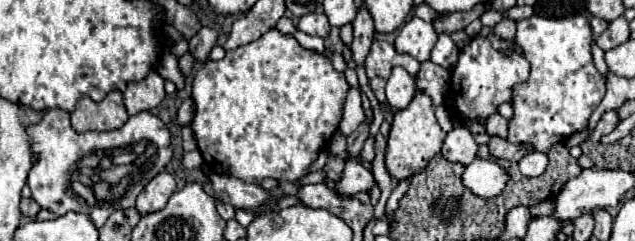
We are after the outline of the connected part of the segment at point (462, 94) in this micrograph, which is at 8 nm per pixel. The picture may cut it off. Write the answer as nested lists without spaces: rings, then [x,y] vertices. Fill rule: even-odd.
[[[473,38],[459,54],[459,62],[451,74],[449,104],[459,112],[463,120],[473,118],[485,124],[487,116],[497,112],[501,102],[511,100],[513,84],[529,78],[529,62],[513,50],[497,52],[487,38]]]

